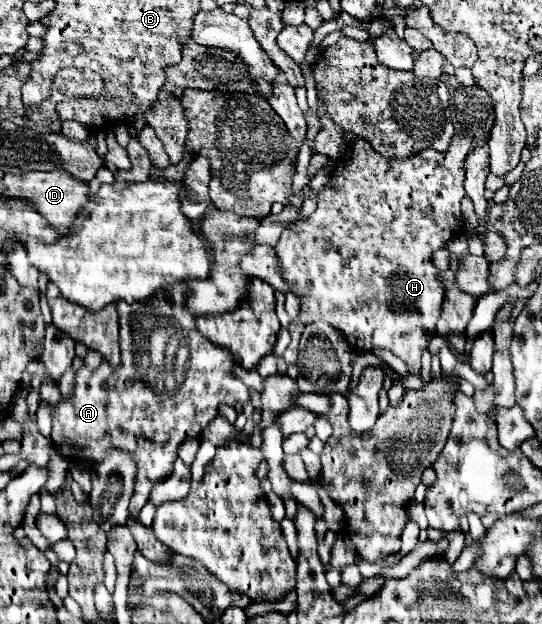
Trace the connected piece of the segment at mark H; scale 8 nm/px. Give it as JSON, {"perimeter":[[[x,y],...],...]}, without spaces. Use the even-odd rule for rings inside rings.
{"perimeter":[[[462,130],[446,152],[424,150],[398,160],[380,156],[369,142],[357,138],[340,158],[343,164],[338,164],[340,170],[333,173],[332,182],[318,194],[316,210],[284,230],[276,244],[282,276],[302,302],[306,302],[306,296],[316,298],[320,308],[328,312],[328,322],[350,340],[352,348],[386,348],[402,358],[412,374],[420,374],[422,352],[442,314],[444,282],[432,254],[444,248],[452,236],[462,234],[460,200],[466,196],[462,162],[472,146],[472,134]]]}

